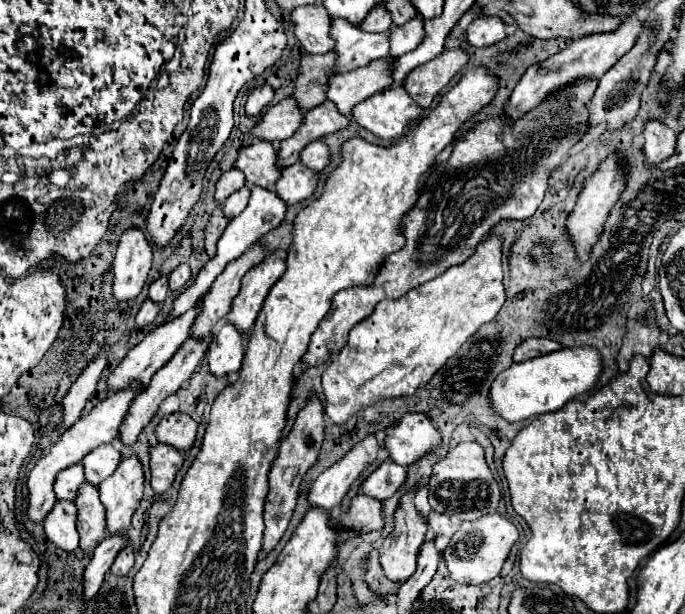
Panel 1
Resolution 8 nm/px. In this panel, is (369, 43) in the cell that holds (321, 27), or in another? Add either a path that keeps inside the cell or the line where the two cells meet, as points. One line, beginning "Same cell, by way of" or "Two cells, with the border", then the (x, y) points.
Two cells, with the border (332, 51), (332, 49), (334, 48), (334, 38), (332, 37), (331, 32), (333, 19)

